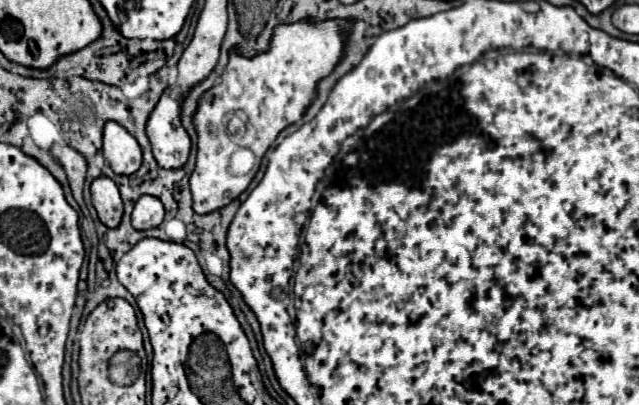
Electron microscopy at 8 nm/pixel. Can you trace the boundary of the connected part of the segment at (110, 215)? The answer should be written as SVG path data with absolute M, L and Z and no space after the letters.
M97 178L91 184L91 198L93 206L99 214L99 220L107 228L117 228L123 218L123 200L119 196L119 190L111 178Z

